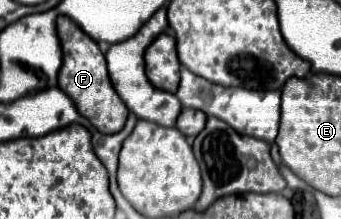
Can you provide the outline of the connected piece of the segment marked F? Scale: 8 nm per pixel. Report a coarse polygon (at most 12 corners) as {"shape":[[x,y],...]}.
{"shape":[[58,16],[58,86],[102,134],[126,124],[98,44]]}

